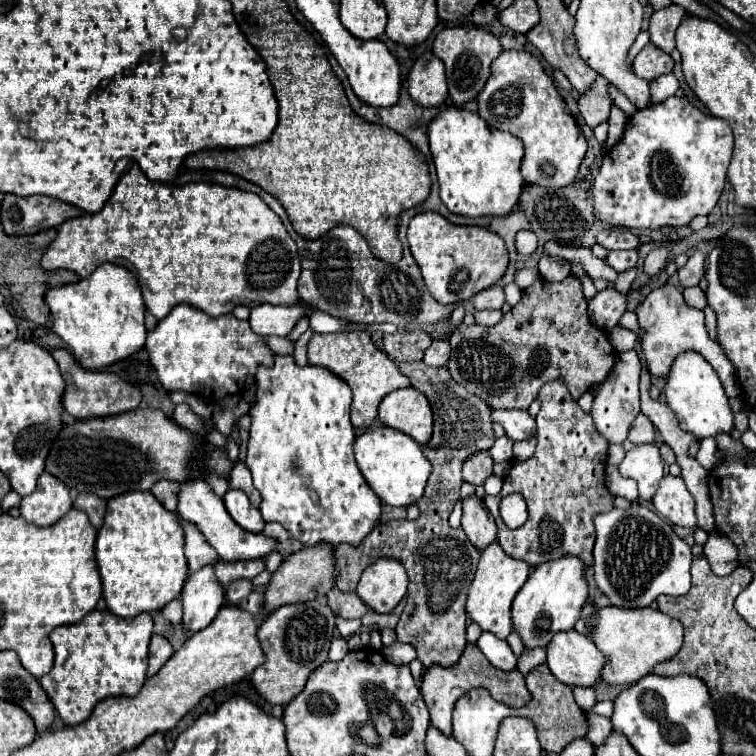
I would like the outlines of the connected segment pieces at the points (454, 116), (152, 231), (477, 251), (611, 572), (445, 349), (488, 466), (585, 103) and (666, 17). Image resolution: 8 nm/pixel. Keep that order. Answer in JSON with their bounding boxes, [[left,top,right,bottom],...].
[[429,106,525,216],[41,166,301,320],[407,212,509,304],[593,506,691,608],[423,340,449,366],[463,452,493,486],[577,76,611,128],[649,4,685,52]]

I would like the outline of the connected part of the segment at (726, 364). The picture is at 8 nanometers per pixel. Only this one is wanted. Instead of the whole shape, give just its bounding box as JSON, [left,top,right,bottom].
[637,284,739,398]

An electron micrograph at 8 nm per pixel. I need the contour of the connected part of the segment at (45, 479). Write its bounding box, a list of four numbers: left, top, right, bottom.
[21,472,73,526]

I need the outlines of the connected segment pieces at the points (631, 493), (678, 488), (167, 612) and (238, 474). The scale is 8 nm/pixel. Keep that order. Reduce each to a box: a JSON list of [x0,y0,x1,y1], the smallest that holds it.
[[607,466,639,502],[653,474,695,526],[161,598,183,624],[229,462,261,508]]

